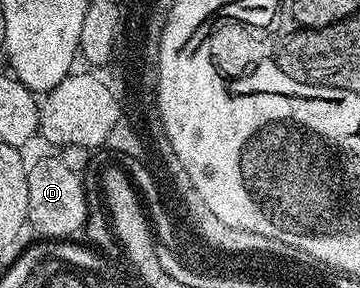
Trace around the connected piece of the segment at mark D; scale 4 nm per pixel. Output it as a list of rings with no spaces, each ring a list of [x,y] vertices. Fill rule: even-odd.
[[[59,157],[40,159],[28,167],[28,222],[38,236],[48,241],[68,241],[88,223],[88,195],[84,192],[85,180],[75,175]]]

